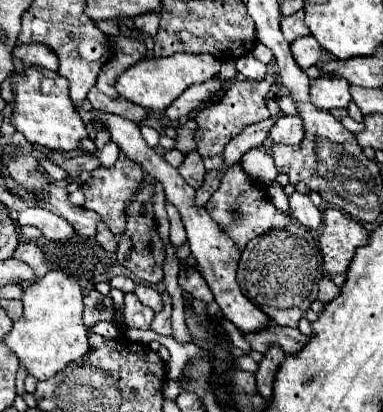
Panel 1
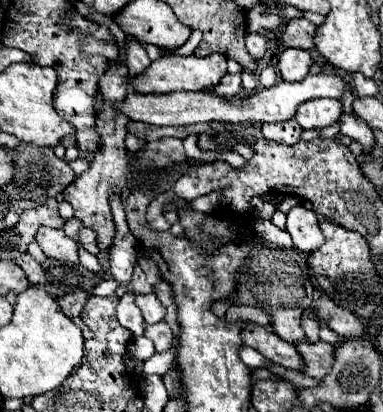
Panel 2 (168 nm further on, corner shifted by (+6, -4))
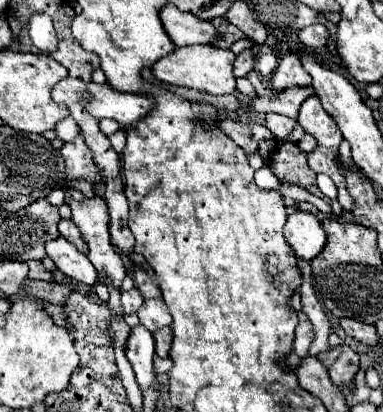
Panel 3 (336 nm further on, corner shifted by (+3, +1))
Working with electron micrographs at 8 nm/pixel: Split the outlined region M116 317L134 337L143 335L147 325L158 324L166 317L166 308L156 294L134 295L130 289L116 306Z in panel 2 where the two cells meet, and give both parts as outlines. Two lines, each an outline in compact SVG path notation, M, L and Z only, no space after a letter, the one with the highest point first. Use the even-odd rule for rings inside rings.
M130 289L126 291L117 304L116 317L122 327L132 331L134 337L143 335L147 324L144 323L143 314L136 305L135 295Z
M156 294L135 295L135 301L143 314L145 324L158 324L166 317L166 308L160 303Z

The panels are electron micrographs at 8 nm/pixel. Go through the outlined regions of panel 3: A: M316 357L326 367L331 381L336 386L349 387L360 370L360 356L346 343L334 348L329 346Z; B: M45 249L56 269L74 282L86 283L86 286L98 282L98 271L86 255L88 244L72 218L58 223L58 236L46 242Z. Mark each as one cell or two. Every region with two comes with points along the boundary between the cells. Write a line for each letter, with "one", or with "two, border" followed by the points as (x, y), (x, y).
A: one
B: two, border (58, 234), (61, 234), (79, 250), (85, 252)

